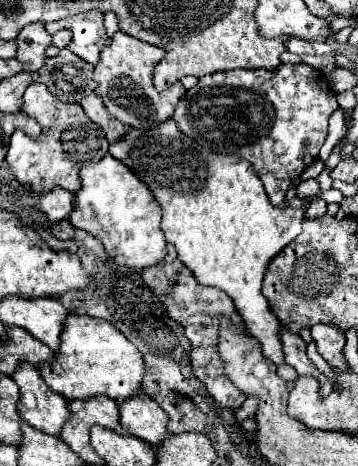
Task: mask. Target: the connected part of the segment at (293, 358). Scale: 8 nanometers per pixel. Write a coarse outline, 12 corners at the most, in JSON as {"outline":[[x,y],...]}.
{"outline":[[281,326],[285,362],[299,376],[319,378],[321,394],[331,392],[331,382],[305,354],[299,334]]}

